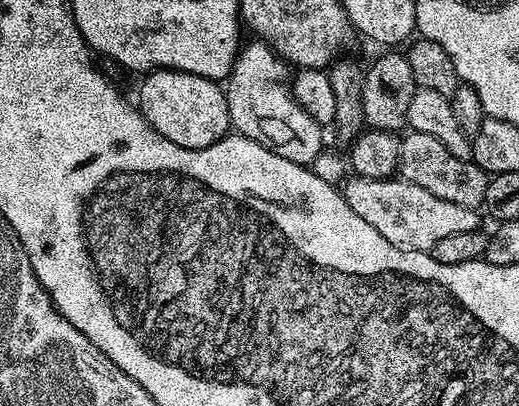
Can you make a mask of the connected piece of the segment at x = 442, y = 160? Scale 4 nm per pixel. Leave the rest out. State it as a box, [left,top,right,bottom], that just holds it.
[397,131,490,209]

